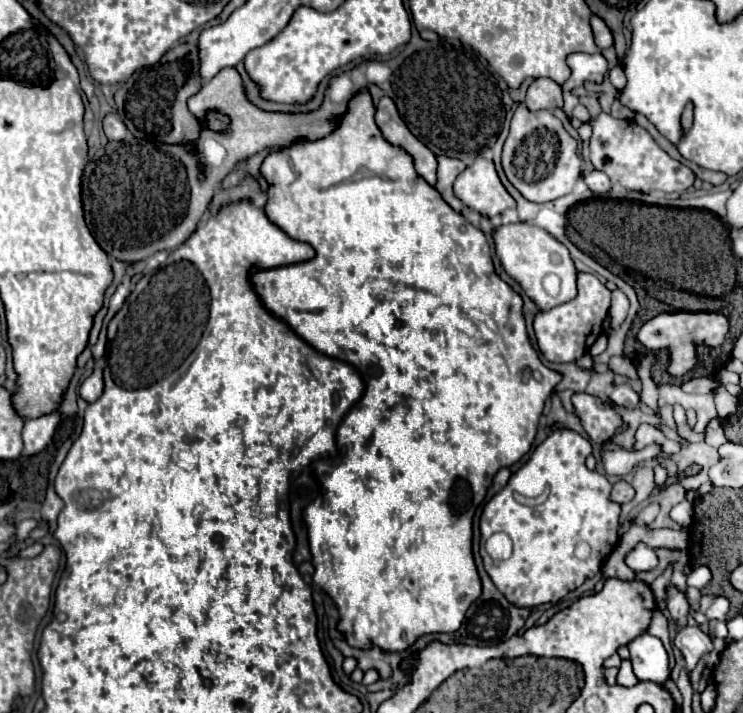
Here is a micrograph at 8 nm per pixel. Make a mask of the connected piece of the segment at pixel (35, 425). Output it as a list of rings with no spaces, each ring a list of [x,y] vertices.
[[[58,410],[50,412],[50,414],[42,414],[38,418],[28,418],[24,422],[24,430],[22,430],[24,456],[32,456],[32,454],[44,450],[50,444],[58,422],[60,422]]]

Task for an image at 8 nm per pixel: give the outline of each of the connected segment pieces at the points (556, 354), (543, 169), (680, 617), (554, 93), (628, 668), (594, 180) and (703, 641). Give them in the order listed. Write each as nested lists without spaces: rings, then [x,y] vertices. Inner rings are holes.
[[[578,272],[576,276],[578,294],[566,304],[554,306],[552,310],[538,310],[534,320],[534,332],[538,340],[538,348],[550,362],[574,362],[582,358],[594,340],[604,330],[604,320],[610,308],[610,290],[588,272]]]
[[[520,102],[510,122],[510,134],[504,142],[502,166],[508,180],[526,200],[550,202],[572,192],[578,182],[582,160],[576,150],[574,140],[568,138],[562,122],[552,112],[530,112]]]
[[[666,586],[666,608],[670,610],[670,614],[678,622],[678,626],[686,624],[688,602],[686,602],[684,594],[676,586]]]
[[[536,78],[526,92],[526,106],[530,110],[562,108],[562,88],[550,78]]]
[[[622,660],[620,672],[618,672],[618,684],[620,686],[626,686],[626,688],[638,684],[638,678],[636,678],[636,674],[632,670],[632,662],[630,660]]]
[[[588,168],[584,170],[584,182],[588,184],[588,188],[594,192],[594,194],[604,194],[610,190],[610,180],[604,172],[598,172],[596,168]]]
[[[684,626],[684,628],[680,628],[676,638],[674,638],[674,644],[684,654],[688,672],[694,670],[696,662],[702,656],[706,656],[706,654],[710,654],[714,650],[714,644],[712,644],[710,636],[704,634],[698,626]]]

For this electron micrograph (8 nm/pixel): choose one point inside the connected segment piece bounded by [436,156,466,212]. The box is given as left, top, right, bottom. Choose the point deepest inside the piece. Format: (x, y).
(448, 168)

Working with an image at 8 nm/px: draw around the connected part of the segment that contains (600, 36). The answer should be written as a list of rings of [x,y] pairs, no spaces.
[[[592,16],[590,24],[592,24],[592,32],[594,32],[594,40],[596,40],[598,48],[604,50],[604,48],[612,46],[612,32],[610,32],[608,26],[604,24],[604,20],[600,20],[598,16]]]

